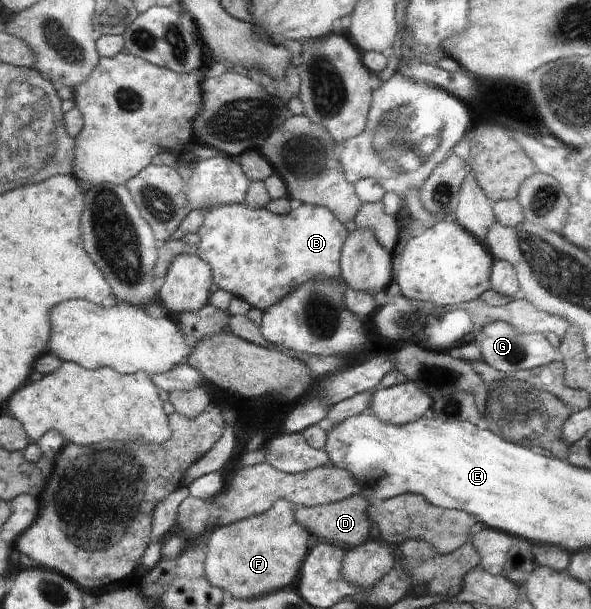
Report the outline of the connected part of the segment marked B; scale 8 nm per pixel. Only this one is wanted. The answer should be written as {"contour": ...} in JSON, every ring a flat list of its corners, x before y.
{"contour":[[245,203,236,204,219,204,214,205,210,208,203,208,203,223,197,229,199,234,199,243,196,245,196,253,201,259,206,260,208,264,214,270,214,282,219,290,225,290,232,295,236,295,241,299,245,300,252,308,260,309,261,311,270,309,271,306,277,305,279,299,283,295,287,295,289,291,293,293,293,287,302,286,303,282,309,282,311,278,337,278,340,284,343,284,343,279,341,279,341,257,342,257,342,247,345,245,345,241,349,235,347,228,345,228,342,220,338,218,337,215,327,206,314,206,311,204,299,203,296,206,293,205,293,209,286,213,285,215,275,215,274,212,267,211,265,208,251,209,247,207]]}

